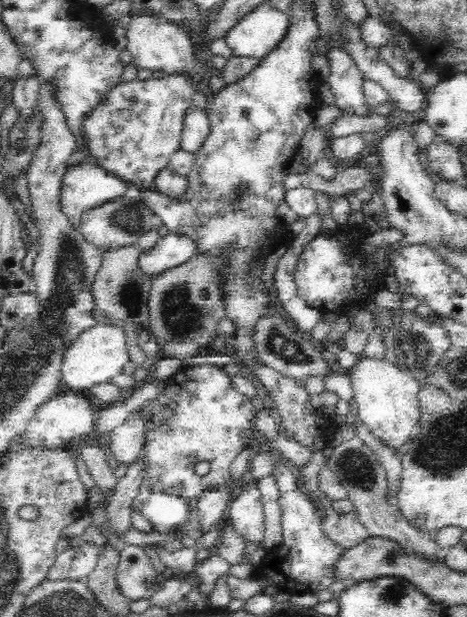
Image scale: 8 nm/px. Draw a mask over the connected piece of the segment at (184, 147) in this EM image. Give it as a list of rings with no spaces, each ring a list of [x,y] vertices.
[[[190,108],[183,125],[180,150],[196,158],[209,135],[210,124],[205,110]]]

